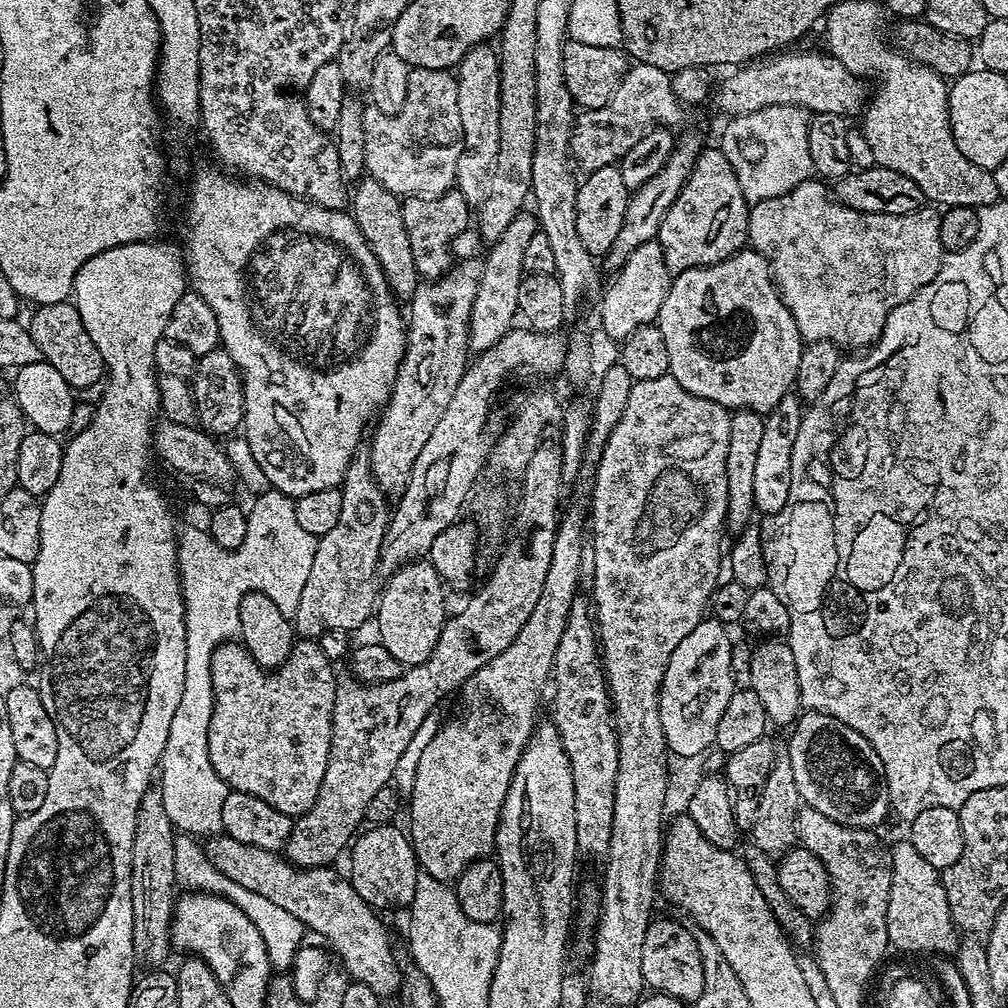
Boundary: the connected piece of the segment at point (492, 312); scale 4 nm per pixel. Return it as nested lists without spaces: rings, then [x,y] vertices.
[[[521,212],[516,216],[498,242],[489,247],[487,258],[483,259],[482,278],[479,280],[478,294],[471,308],[471,322],[468,328],[469,349],[476,354],[482,353],[510,331],[517,319],[518,288],[525,275],[523,255],[539,224],[533,213]]]

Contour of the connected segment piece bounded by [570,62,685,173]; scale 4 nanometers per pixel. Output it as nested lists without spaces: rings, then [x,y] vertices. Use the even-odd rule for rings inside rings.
[[[643,62],[633,63],[625,71],[620,85],[614,90],[606,106],[581,111],[575,117],[570,155],[579,167],[580,164],[584,167],[585,173],[616,164],[649,128],[676,126],[684,116],[683,111],[685,109],[672,89],[672,77],[665,69]]]

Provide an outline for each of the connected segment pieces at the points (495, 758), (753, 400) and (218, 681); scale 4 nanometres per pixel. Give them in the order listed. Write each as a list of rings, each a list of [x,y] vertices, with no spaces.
[[[565,507],[560,518],[560,524],[556,527],[554,554],[550,554],[550,570],[546,573],[546,586],[542,586],[542,594],[538,598],[538,606],[534,606],[534,614],[530,614],[530,618],[526,618],[526,626],[522,626],[522,630],[518,630],[518,638],[514,638],[514,642],[510,646],[506,646],[506,650],[502,650],[502,654],[498,654],[498,658],[490,658],[490,662],[486,662],[486,666],[482,666],[482,670],[470,674],[468,681],[460,687],[458,693],[460,705],[457,706],[456,713],[454,713],[449,720],[447,717],[447,719],[441,723],[440,729],[430,741],[430,746],[427,746],[426,750],[422,753],[422,758],[418,761],[417,774],[415,778],[413,778],[414,786],[410,795],[410,801],[412,801],[412,830],[410,829],[410,839],[412,848],[416,852],[419,867],[423,869],[423,871],[429,872],[434,878],[445,882],[455,881],[456,877],[462,874],[462,870],[466,870],[466,866],[470,866],[470,862],[483,860],[493,855],[496,847],[496,831],[498,830],[498,822],[500,821],[500,811],[506,802],[506,794],[510,790],[510,782],[514,778],[514,770],[518,766],[522,750],[526,746],[528,739],[532,737],[534,725],[537,723],[536,699],[540,696],[540,687],[546,684],[546,681],[552,675],[552,663],[556,657],[556,647],[558,646],[558,642],[562,642],[562,630],[566,630],[570,606],[578,598],[576,583],[580,580],[580,566],[582,564],[583,554],[585,557],[585,509],[583,512],[580,508]]]
[[[741,250],[736,255],[731,256],[729,260],[711,264],[705,268],[691,268],[690,270],[679,273],[667,285],[667,292],[658,317],[658,327],[662,338],[666,342],[666,354],[668,355],[668,370],[670,375],[687,392],[694,394],[698,398],[706,398],[710,402],[720,404],[729,410],[743,410],[746,412],[767,414],[774,410],[774,406],[778,406],[778,402],[782,402],[784,396],[789,395],[790,389],[796,383],[796,371],[798,370],[800,350],[802,347],[800,331],[790,314],[790,310],[784,305],[784,301],[780,299],[777,289],[770,279],[768,261],[764,259],[762,254],[751,250]]]
[[[300,638],[295,641],[289,656],[283,665],[275,670],[263,668],[250,655],[247,648],[240,642],[225,642],[220,644],[212,655],[210,674],[212,675],[212,693],[214,694],[214,706],[210,714],[210,730],[208,731],[208,753],[210,754],[210,766],[222,778],[229,789],[234,792],[254,794],[254,798],[262,798],[262,802],[270,802],[274,810],[282,810],[282,814],[290,817],[301,816],[306,810],[310,810],[316,804],[318,790],[322,786],[322,778],[326,778],[326,766],[330,758],[330,742],[332,741],[332,711],[334,710],[334,694],[336,693],[337,673],[332,673],[333,661],[322,654],[319,643],[312,638]]]

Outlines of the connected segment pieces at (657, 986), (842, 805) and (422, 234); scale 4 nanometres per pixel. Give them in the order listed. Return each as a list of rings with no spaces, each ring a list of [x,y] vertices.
[[[653,919],[646,930],[646,942],[642,942],[642,974],[644,983],[653,993],[664,992],[685,1002],[695,1002],[702,994],[702,958],[696,945],[693,929],[683,928],[676,920]]]
[[[801,711],[791,732],[786,754],[790,758],[790,766],[794,766],[794,782],[798,782],[801,801],[807,807],[818,810],[818,814],[826,814],[826,818],[847,828],[879,829],[879,824],[890,815],[890,801],[884,783],[882,758],[874,754],[874,746],[870,746],[858,730],[825,712]]]
[[[449,190],[440,196],[410,196],[403,201],[406,234],[413,251],[416,271],[421,277],[443,276],[454,263],[449,245],[458,234],[470,227],[470,205],[459,190]]]

